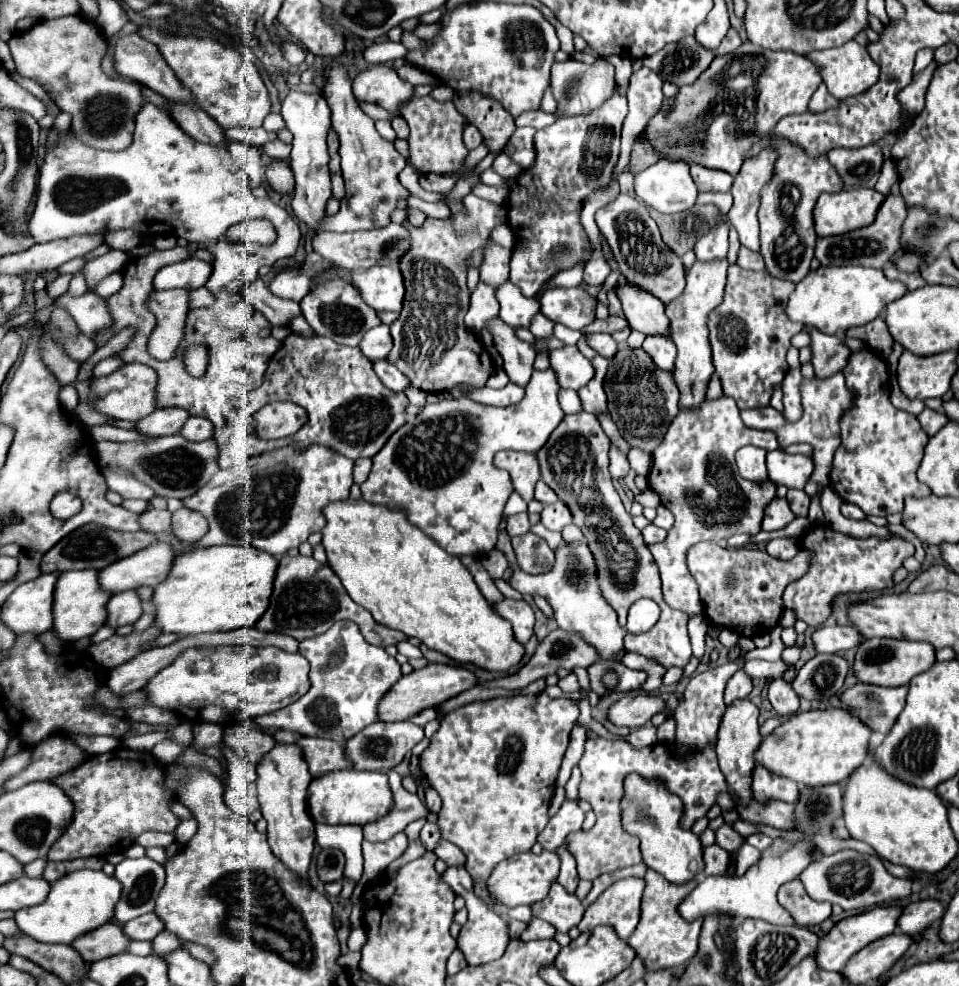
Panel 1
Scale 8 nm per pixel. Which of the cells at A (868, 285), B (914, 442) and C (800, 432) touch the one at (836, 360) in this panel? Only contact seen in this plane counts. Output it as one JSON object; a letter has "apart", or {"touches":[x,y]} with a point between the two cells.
{"A":{"touches":[823,332]},"B":{"touches":[847,360]},"C":{"touches":[829,375]}}

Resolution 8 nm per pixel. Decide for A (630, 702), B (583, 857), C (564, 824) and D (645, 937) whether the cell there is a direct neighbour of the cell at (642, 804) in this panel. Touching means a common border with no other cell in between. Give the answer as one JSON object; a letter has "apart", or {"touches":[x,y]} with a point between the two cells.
{"A":"apart","B":{"touches":[667,790]},"C":"apart","D":{"touches":[667,879]}}

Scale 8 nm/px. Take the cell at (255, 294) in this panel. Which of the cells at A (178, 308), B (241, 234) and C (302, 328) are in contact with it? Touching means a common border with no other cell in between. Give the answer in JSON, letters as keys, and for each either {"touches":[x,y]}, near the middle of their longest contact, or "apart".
{"A":"apart","B":"apart","C":{"touches":[293,318]}}

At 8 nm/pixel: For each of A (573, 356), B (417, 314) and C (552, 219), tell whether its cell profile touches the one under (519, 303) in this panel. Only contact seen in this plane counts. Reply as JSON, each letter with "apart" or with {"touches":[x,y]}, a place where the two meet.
{"A":"apart","B":"apart","C":{"touches":[520,290]}}

